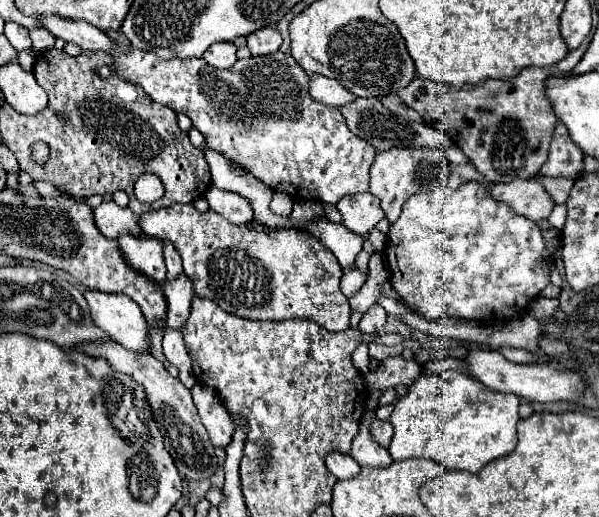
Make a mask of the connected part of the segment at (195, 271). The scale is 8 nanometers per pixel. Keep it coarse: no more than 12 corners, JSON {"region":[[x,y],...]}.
{"region":[[192,203],[142,213],[198,297],[232,315],[350,327],[312,233]]}

